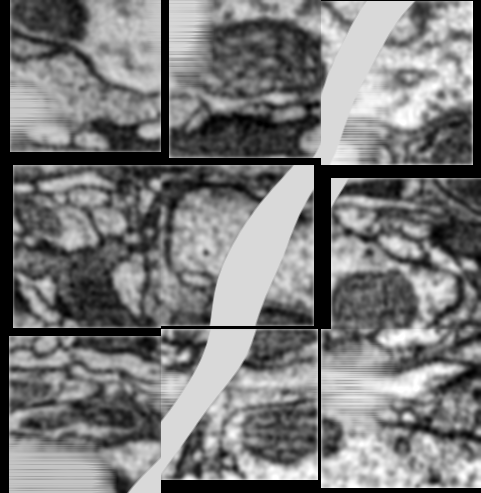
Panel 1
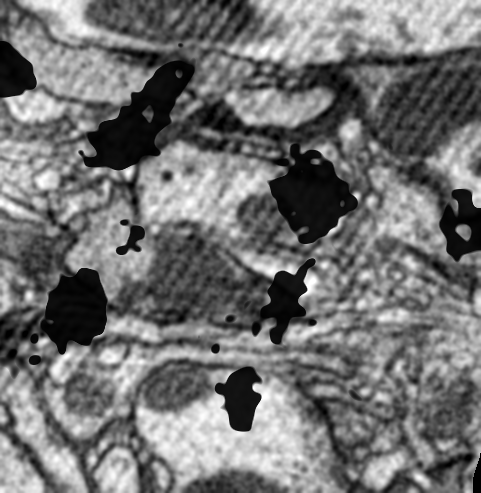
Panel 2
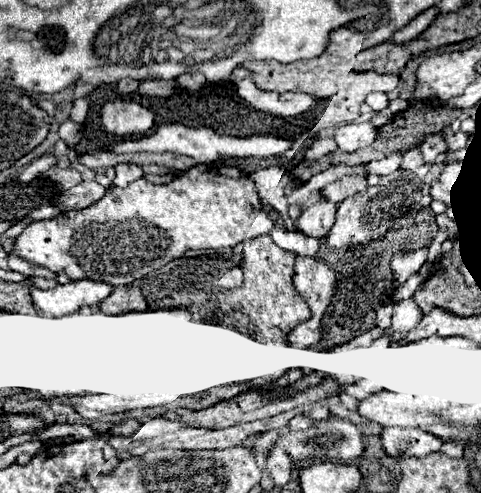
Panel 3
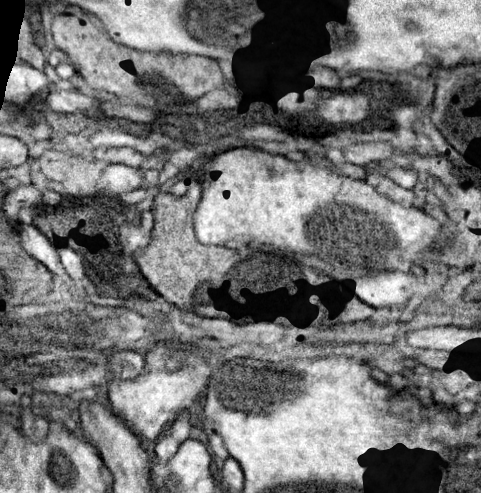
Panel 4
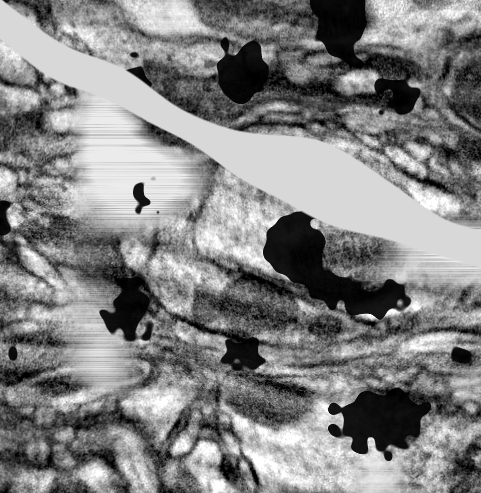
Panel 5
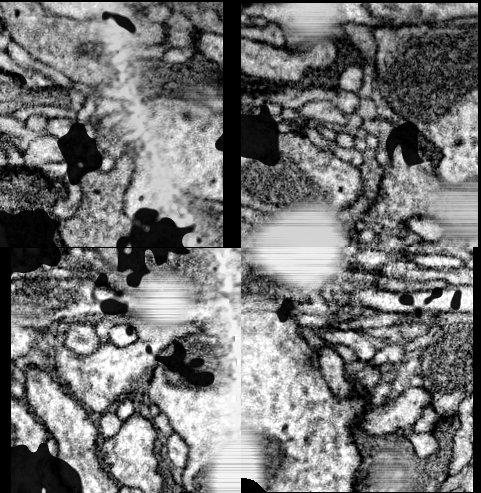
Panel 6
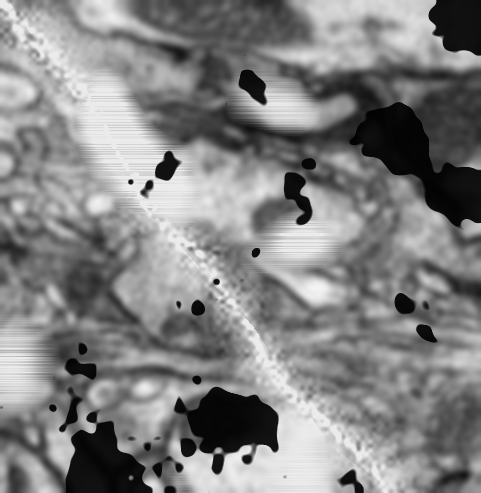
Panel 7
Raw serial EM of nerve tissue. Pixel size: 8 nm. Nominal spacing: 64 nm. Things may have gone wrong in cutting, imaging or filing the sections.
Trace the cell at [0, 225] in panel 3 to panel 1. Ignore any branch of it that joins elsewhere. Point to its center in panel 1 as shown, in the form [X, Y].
[473, 267]

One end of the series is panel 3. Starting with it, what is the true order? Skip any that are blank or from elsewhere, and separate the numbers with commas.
3, 1, 5, 4, 6, 7, 2

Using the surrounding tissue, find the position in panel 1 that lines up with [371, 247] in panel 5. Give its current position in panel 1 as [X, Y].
[390, 288]

